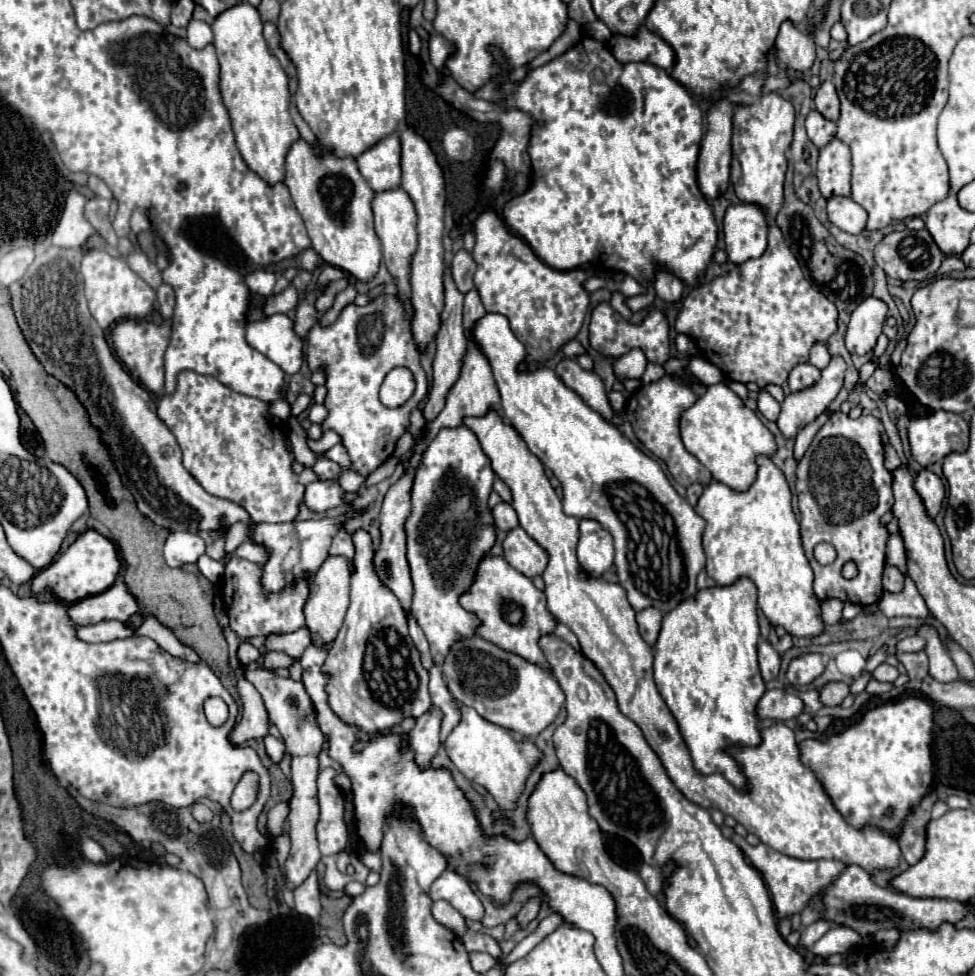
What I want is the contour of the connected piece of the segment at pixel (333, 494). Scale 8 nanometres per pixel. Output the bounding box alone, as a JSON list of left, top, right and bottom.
[305,480,359,512]

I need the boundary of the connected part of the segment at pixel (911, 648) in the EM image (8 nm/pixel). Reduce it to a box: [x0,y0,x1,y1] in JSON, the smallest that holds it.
[897,636,925,652]

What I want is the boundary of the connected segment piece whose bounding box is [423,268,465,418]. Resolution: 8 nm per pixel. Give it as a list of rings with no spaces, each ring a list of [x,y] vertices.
[[[445,268],[445,310],[441,314],[441,330],[437,334],[437,354],[433,360],[433,366],[439,366],[439,370],[433,370],[433,384],[423,408],[425,418],[437,418],[441,412],[441,406],[445,406],[445,390],[457,382],[457,370],[461,370],[461,354],[465,354],[465,328],[463,328],[463,294],[453,286],[453,276],[449,274],[449,268]]]

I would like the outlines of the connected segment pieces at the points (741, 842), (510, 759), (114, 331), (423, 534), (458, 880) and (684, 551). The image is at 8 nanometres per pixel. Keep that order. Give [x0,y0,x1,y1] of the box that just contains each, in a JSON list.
[[731,836,845,926],[445,706,541,808],[109,318,171,394],[405,426,495,664],[431,870,485,920],[473,312,705,612]]

